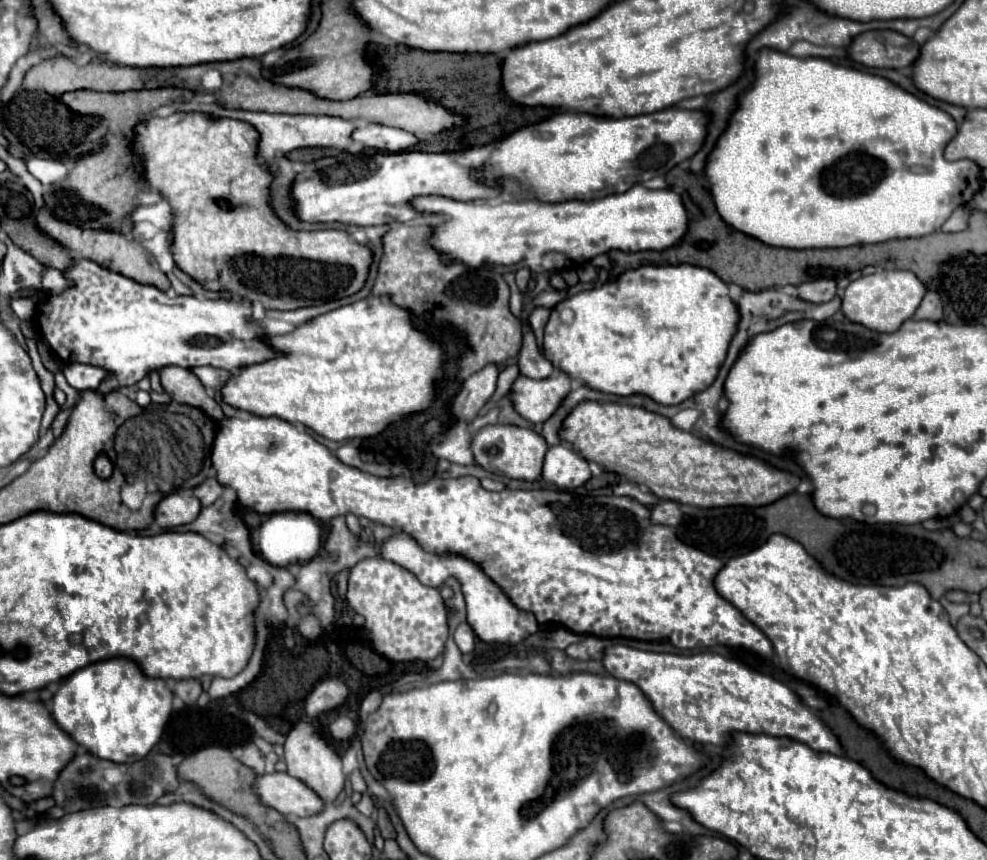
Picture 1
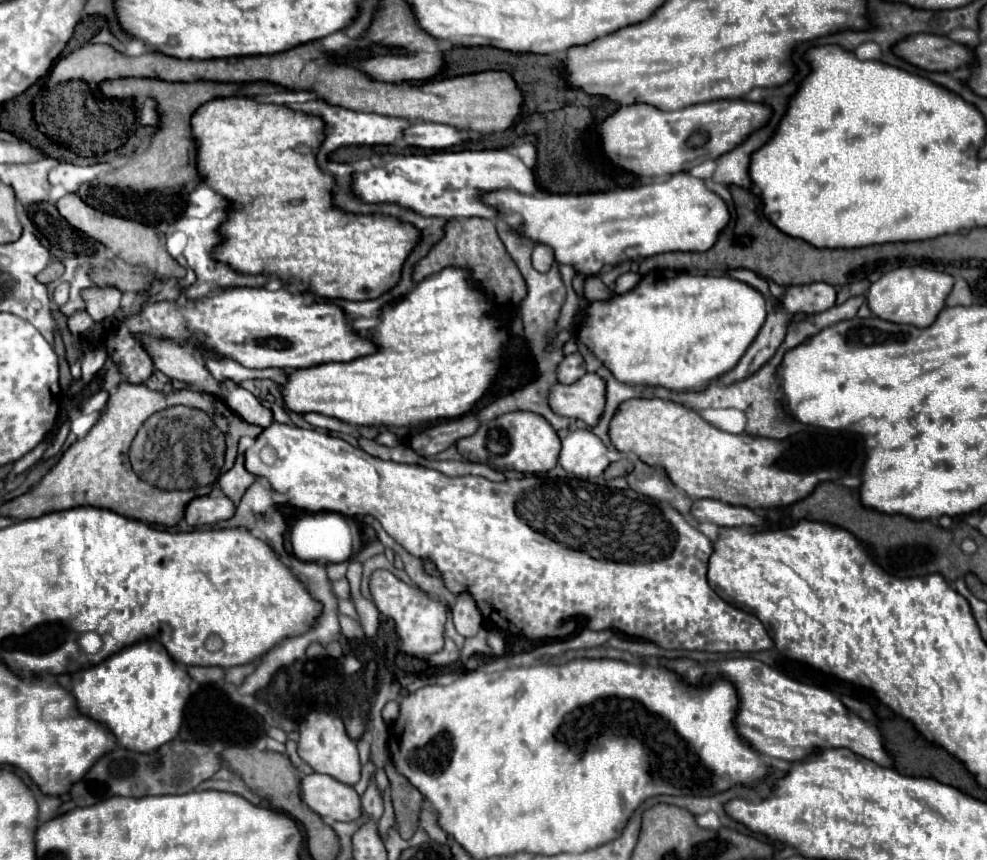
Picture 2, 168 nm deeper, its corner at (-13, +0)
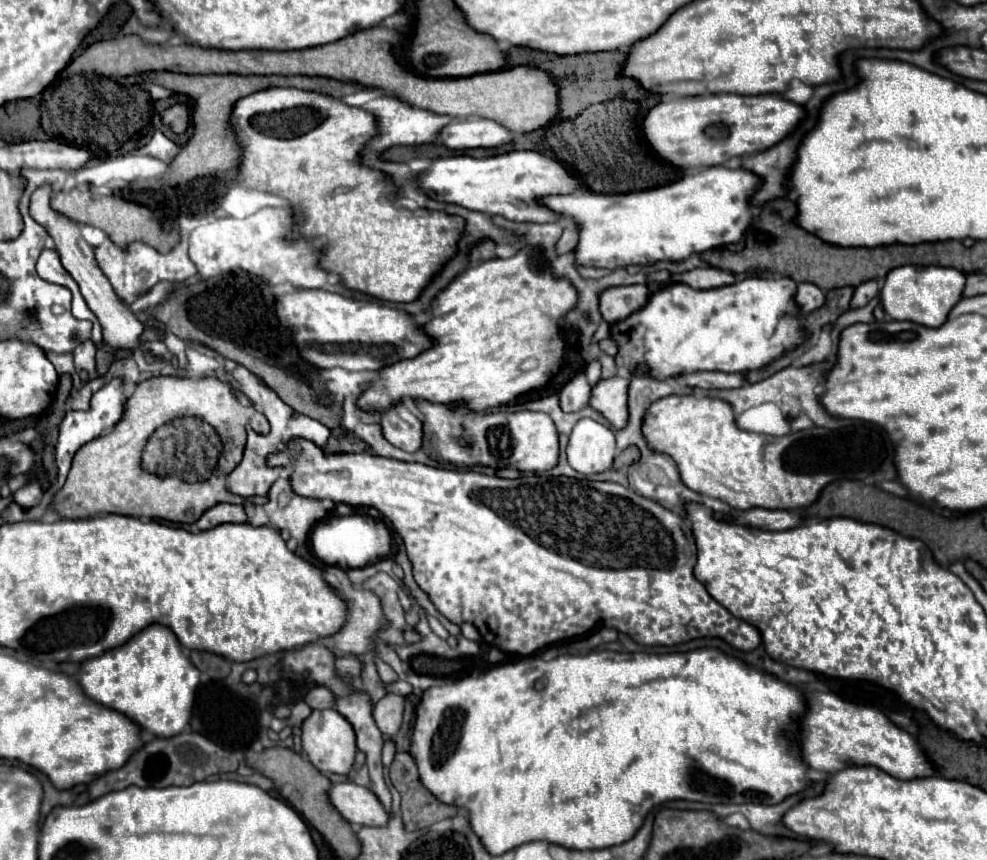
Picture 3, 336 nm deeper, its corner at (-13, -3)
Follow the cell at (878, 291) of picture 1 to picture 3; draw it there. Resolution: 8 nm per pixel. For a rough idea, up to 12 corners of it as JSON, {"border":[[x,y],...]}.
{"border":[[903,265],[881,289],[895,321],[941,327],[965,273]]}

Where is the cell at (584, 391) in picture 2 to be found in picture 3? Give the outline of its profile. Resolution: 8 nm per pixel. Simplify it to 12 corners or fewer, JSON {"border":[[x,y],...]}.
{"border":[[629,375],[601,379],[591,407],[617,429],[627,425]]}

